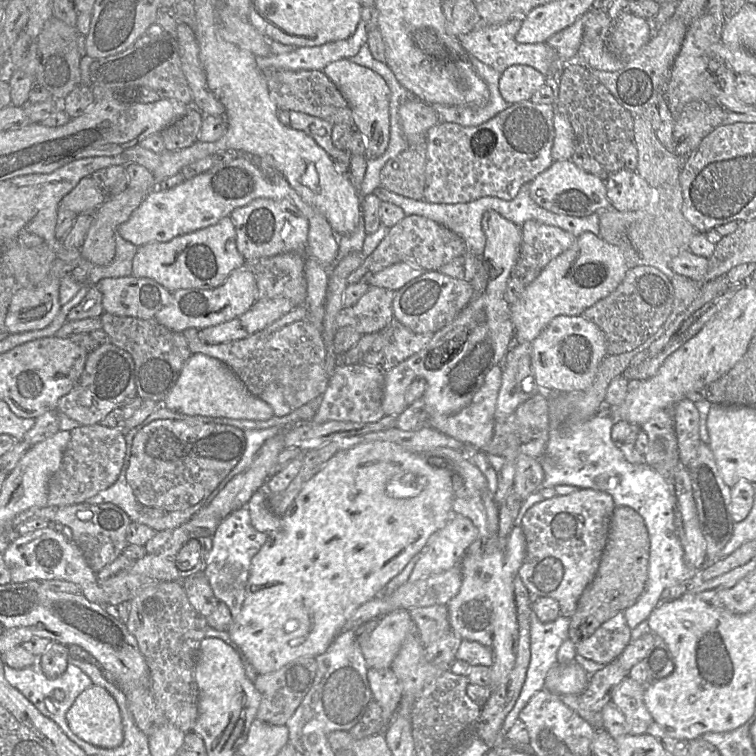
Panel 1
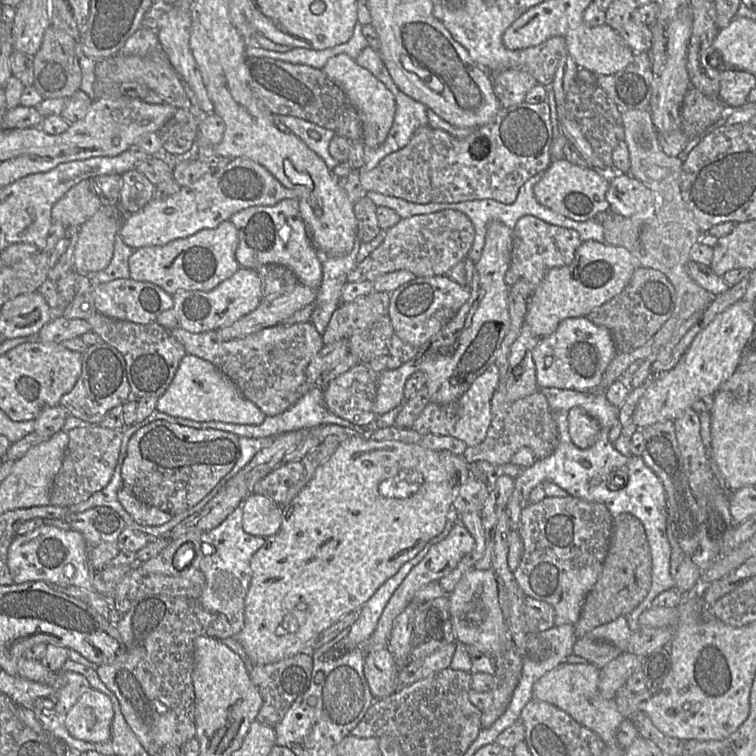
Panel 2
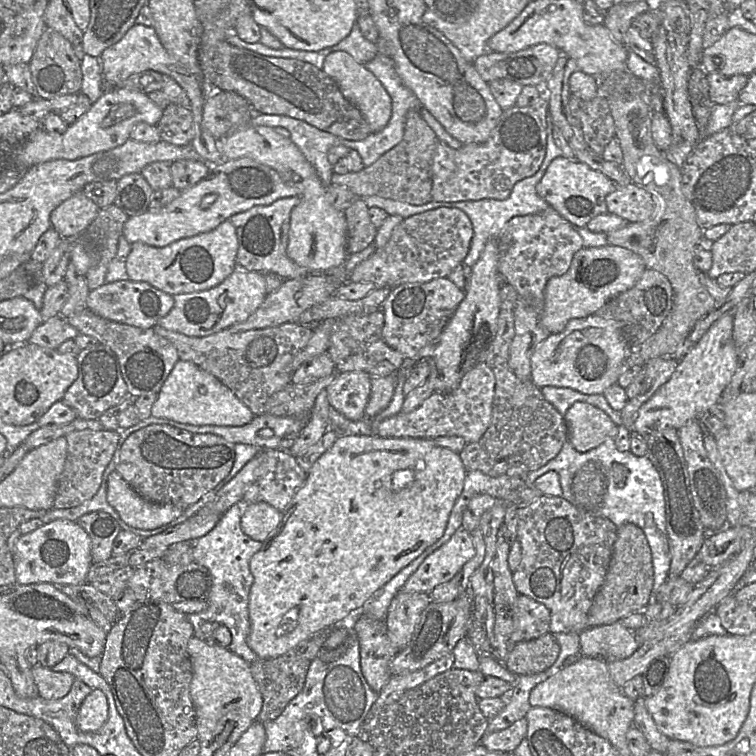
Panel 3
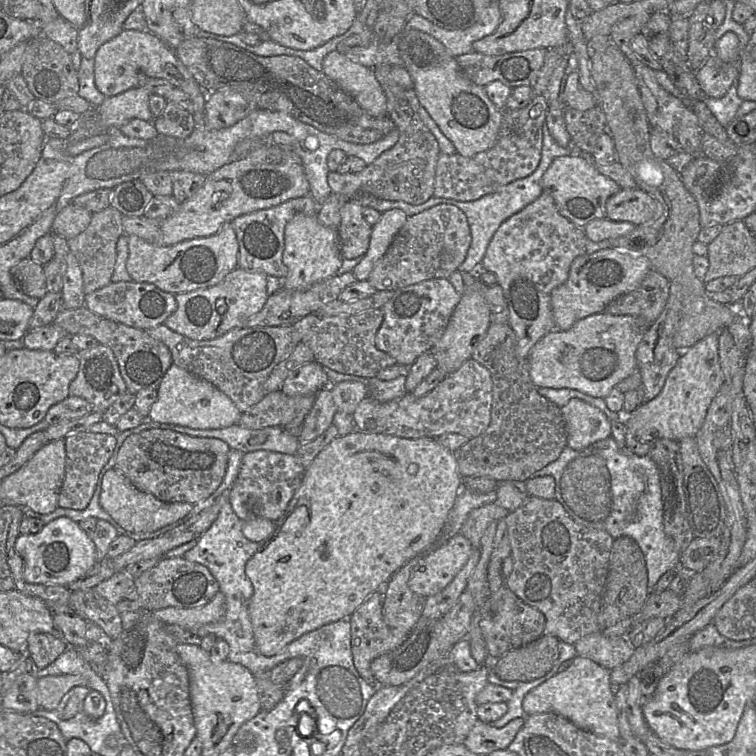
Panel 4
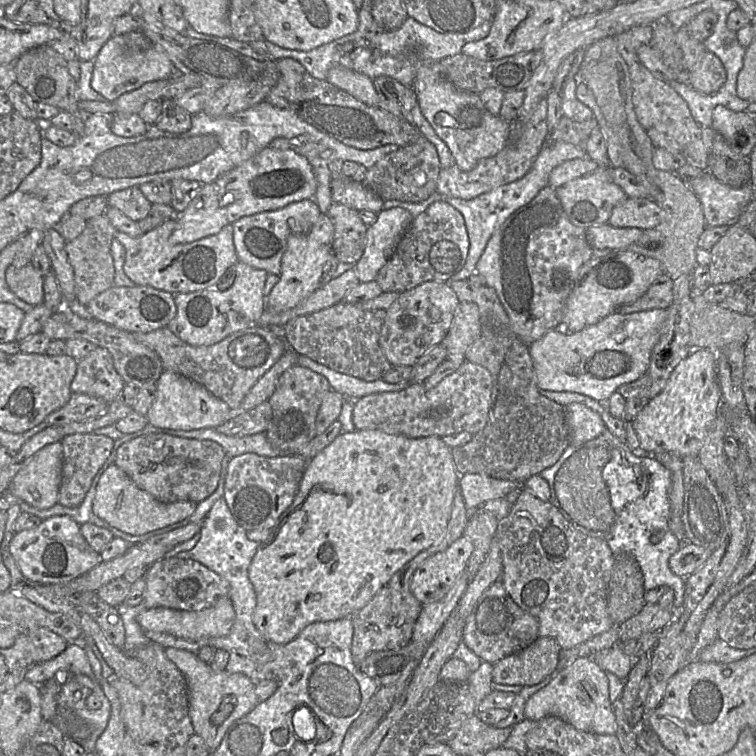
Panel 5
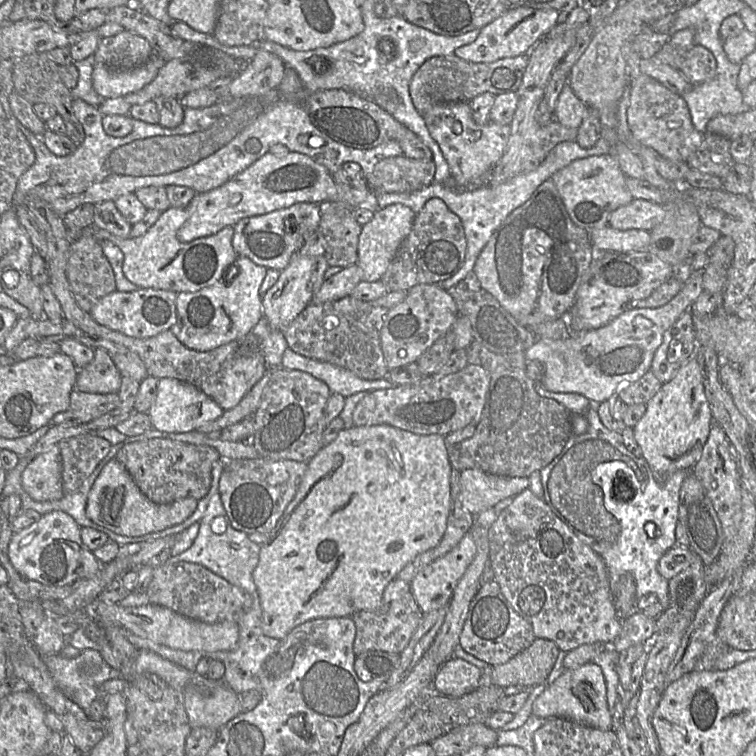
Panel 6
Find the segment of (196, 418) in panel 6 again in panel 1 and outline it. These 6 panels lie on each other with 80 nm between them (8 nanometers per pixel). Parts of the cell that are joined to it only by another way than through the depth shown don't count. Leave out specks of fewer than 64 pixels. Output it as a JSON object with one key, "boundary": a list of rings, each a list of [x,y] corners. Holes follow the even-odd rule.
{"boundary":[[[202,353],[192,354],[162,402],[166,408],[190,416],[227,417],[267,420],[274,416],[272,407],[249,392],[240,378],[220,360]]]}

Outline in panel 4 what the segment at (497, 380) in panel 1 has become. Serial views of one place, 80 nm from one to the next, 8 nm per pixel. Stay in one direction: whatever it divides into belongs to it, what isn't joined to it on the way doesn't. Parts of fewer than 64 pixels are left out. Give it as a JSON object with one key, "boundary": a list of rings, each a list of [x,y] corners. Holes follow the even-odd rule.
{"boundary":[[[468,359],[458,370],[447,375],[430,393],[415,397],[406,393],[389,402],[364,398],[353,413],[355,429],[363,432],[395,435],[407,439],[438,438],[443,434],[461,434],[468,439],[479,436],[489,426],[493,401],[493,381],[489,370]]]}

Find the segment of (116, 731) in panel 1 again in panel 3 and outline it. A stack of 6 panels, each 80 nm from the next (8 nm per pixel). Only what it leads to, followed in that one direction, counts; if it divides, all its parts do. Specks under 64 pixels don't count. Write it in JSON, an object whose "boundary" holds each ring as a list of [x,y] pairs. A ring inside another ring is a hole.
{"boundary":[[[93,689],[83,700],[76,717],[76,726],[82,732],[100,729],[108,718],[108,701],[99,689]]]}

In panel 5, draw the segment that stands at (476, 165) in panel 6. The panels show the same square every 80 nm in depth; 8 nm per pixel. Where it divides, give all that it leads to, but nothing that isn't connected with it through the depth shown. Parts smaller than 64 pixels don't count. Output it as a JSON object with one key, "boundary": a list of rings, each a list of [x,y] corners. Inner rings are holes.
{"boundary":[[[436,61],[419,65],[413,82],[418,105],[436,134],[450,149],[455,164],[470,171],[480,160],[492,157],[507,144],[511,124],[499,115],[491,114],[483,105],[479,94],[460,90],[438,71]]]}

